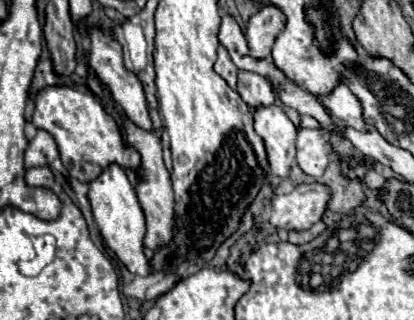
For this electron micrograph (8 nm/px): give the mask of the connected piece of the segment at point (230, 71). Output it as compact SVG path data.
M220 45L218 47L218 61L216 61L216 65L214 65L214 69L216 69L216 73L232 87L232 89L236 89L236 81L238 81L238 67L232 63L232 59L230 59L230 55L228 55L228 51Z

